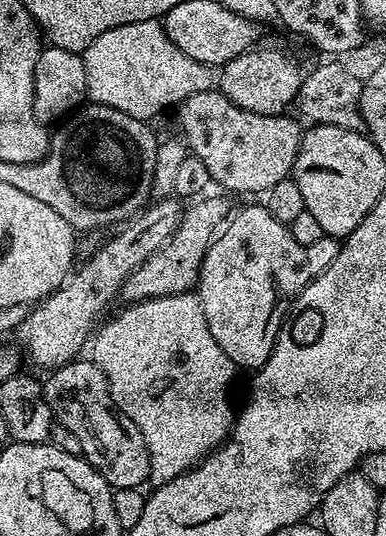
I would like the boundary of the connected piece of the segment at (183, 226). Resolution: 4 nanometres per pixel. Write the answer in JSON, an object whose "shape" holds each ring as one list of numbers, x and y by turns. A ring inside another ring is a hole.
{"shape":[[208,198,201,200,206,202,198,201,193,204,198,206,193,206,190,210,188,207,182,213,181,222,168,242,161,249,156,250,140,268,131,272,120,293,122,299,126,298,124,300,126,303,146,302,149,298,162,298,168,294,188,294,198,285,205,254,209,251,209,245,213,243,219,230,217,218,224,219,230,213,227,199]]}

